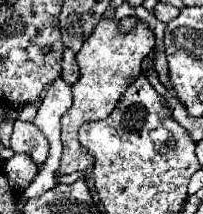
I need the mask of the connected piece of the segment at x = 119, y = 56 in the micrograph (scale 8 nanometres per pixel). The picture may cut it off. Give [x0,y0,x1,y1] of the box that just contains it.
[59,17,155,173]

